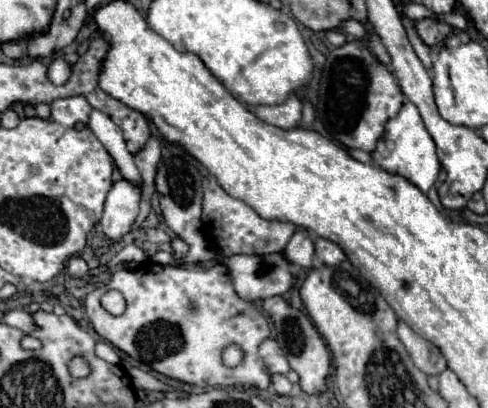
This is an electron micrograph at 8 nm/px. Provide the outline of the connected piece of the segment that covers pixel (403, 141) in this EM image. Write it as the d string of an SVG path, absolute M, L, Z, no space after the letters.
M404 103L402 109L398 111L398 115L386 123L386 131L384 131L382 139L378 141L376 151L372 153L372 161L388 173L402 175L412 185L416 185L422 193L426 193L436 183L438 173L440 173L440 161L436 155L436 145L430 137L430 133L426 131L424 121L422 121L416 105Z

